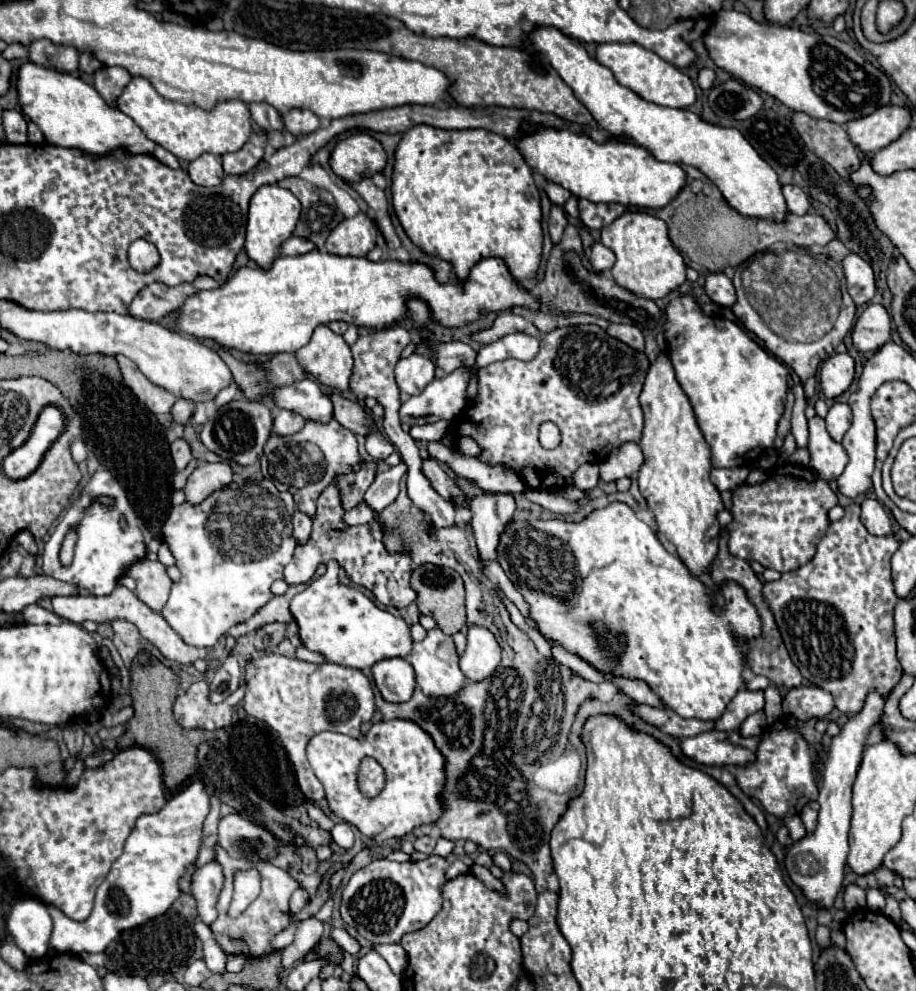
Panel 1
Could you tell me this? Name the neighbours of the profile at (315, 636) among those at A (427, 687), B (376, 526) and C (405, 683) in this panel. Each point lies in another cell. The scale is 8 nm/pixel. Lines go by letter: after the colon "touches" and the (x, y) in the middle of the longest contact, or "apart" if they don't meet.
A: touches (411, 649)
B: touches (335, 561)
C: touches (387, 657)

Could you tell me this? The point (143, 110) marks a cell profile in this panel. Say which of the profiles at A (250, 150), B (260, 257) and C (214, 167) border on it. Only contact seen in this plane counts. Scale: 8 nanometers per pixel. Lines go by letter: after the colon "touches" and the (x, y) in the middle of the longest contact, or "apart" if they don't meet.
A: touches (237, 150)
B: apart
C: touches (204, 153)

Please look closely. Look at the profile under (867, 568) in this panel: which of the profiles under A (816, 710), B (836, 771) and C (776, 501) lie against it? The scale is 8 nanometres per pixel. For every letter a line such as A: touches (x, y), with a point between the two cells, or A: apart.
A: touches (824, 690)
B: touches (865, 700)
C: touches (813, 554)

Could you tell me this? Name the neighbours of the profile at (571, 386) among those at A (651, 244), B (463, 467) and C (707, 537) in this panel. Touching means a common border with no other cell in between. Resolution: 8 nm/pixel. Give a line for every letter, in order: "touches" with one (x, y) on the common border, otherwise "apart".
A: apart
B: touches (504, 468)
C: touches (639, 403)

